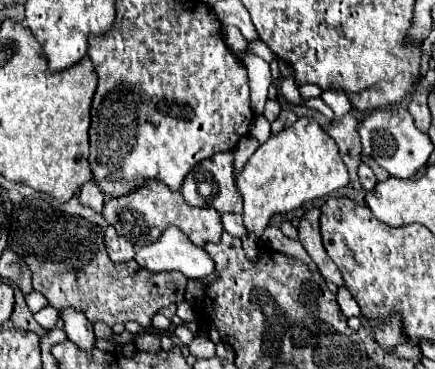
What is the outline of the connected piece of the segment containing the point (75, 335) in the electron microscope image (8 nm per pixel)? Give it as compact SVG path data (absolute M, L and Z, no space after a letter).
M62 310L62 320L64 320L64 332L70 342L74 342L82 352L92 352L96 348L96 336L92 330L92 324L84 318L84 314L78 314L76 310Z

